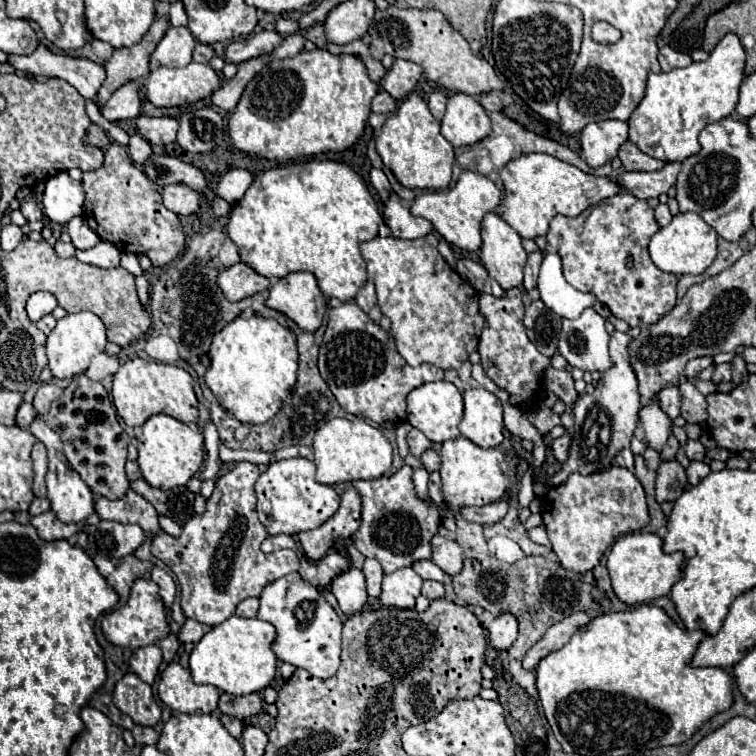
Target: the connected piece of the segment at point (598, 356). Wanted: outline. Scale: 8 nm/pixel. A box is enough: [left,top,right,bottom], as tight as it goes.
[558,308,610,372]

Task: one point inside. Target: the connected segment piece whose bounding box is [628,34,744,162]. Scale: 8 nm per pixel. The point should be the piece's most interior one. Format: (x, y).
(677, 105)

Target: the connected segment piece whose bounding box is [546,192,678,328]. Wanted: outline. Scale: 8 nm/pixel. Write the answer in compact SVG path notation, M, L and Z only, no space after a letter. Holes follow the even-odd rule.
M620 192L576 218L556 216L546 234L546 252L554 252L562 258L564 278L576 290L594 294L598 302L610 308L612 316L624 320L630 328L648 326L668 314L678 302L676 276L656 268L648 254L648 242L658 230L660 226L648 202L630 192ZM628 256L634 258L632 268L626 268Z

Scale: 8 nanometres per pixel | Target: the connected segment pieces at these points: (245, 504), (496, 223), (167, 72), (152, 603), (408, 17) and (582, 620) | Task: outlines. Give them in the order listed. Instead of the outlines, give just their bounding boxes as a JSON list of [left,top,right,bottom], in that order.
[[152,462,300,626],[480,212,526,290],[146,62,220,108],[102,578,170,648],[368,4,504,96],[522,612,590,670]]

